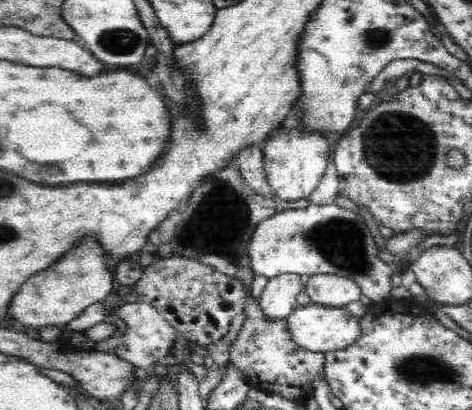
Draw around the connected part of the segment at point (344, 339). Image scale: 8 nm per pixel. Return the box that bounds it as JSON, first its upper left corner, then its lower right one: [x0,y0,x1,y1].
[286,302,361,353]

